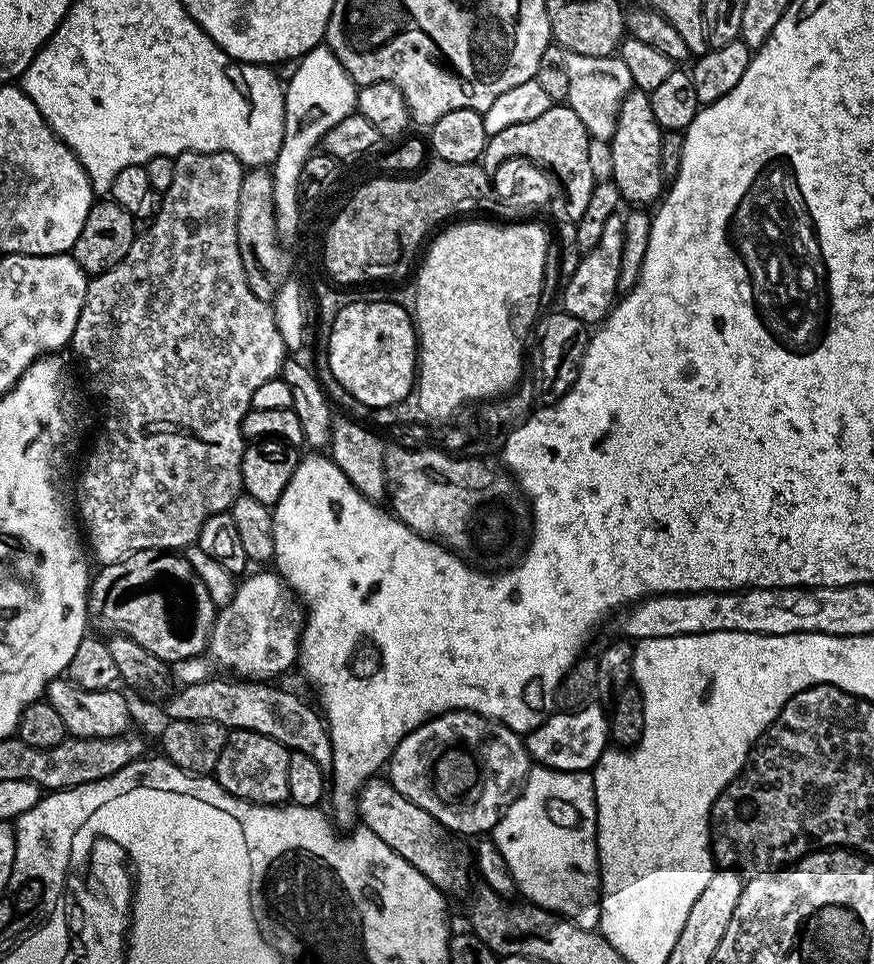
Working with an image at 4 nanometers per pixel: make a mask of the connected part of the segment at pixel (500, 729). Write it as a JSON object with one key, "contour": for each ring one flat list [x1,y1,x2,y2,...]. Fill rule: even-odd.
{"contour":[[444,712,441,716,433,716,398,742,386,765,386,779,396,787,398,794,434,817,441,828,449,833,461,832,464,836,476,838,491,833,496,827,500,815,520,795,529,771,528,745,521,733,473,712]]}

